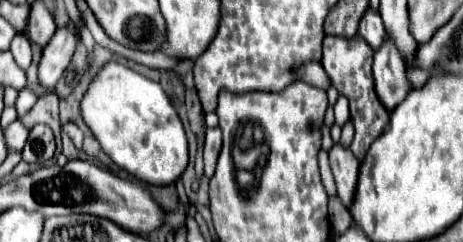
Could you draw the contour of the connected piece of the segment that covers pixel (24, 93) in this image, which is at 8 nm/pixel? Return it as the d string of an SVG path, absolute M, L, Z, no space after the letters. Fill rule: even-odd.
M24 88L18 93L18 98L16 100L16 110L18 110L18 120L22 120L22 116L34 106L34 102L38 100L36 94L32 94L30 90Z

